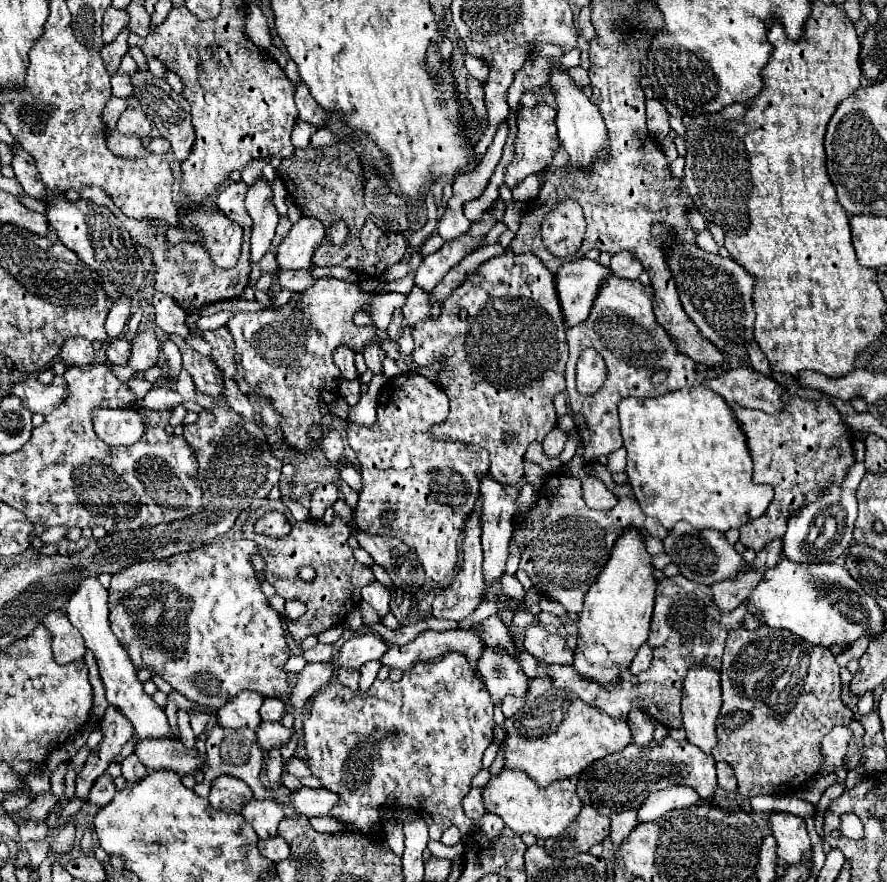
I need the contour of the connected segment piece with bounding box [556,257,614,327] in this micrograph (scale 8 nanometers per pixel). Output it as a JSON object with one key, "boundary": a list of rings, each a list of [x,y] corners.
{"boundary":[[[584,257],[568,261],[556,271],[556,289],[568,327],[588,319],[594,299],[610,275],[614,275],[610,267]]]}

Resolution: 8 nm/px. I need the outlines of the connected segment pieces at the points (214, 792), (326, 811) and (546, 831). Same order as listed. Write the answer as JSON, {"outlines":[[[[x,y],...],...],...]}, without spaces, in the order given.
{"outlines":[[[[220,775],[212,781],[208,801],[214,809],[232,809],[240,813],[242,807],[252,799],[252,789],[230,775]]],[[[302,787],[300,791],[292,793],[292,805],[298,813],[306,817],[320,817],[330,815],[332,807],[336,807],[340,801],[340,795],[330,789],[310,789]]],[[[502,769],[500,775],[486,785],[484,807],[486,811],[498,813],[514,833],[532,833],[538,839],[548,839],[564,833],[578,819],[582,801],[576,795],[576,783],[572,779],[554,781],[546,789],[540,789],[526,773],[520,773],[518,769]]]]}

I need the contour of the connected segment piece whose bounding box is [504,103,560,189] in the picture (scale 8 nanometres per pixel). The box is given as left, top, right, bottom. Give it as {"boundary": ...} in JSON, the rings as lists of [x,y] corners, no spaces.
{"boundary":[[[546,103],[536,105],[534,109],[520,109],[518,113],[518,137],[516,137],[516,159],[506,169],[506,185],[514,189],[518,183],[522,183],[528,175],[540,173],[546,169],[546,165],[552,163],[554,153],[558,151],[560,141],[556,133],[556,109],[552,109]]]}

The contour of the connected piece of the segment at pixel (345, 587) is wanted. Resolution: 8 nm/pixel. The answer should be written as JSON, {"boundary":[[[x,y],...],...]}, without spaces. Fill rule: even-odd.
{"boundary":[[[250,515],[244,523],[244,537],[252,539],[260,545],[260,553],[266,561],[266,581],[276,589],[276,593],[284,599],[298,599],[306,605],[306,613],[296,621],[288,623],[288,631],[296,643],[300,643],[308,635],[320,635],[322,631],[344,623],[346,615],[354,611],[362,597],[360,591],[364,585],[374,581],[374,573],[370,567],[358,563],[348,545],[350,529],[344,521],[326,525],[320,519],[308,521],[292,521],[292,529],[284,537],[266,537],[254,531],[258,515]],[[302,565],[312,565],[316,571],[314,581],[302,581],[298,571]]]}

